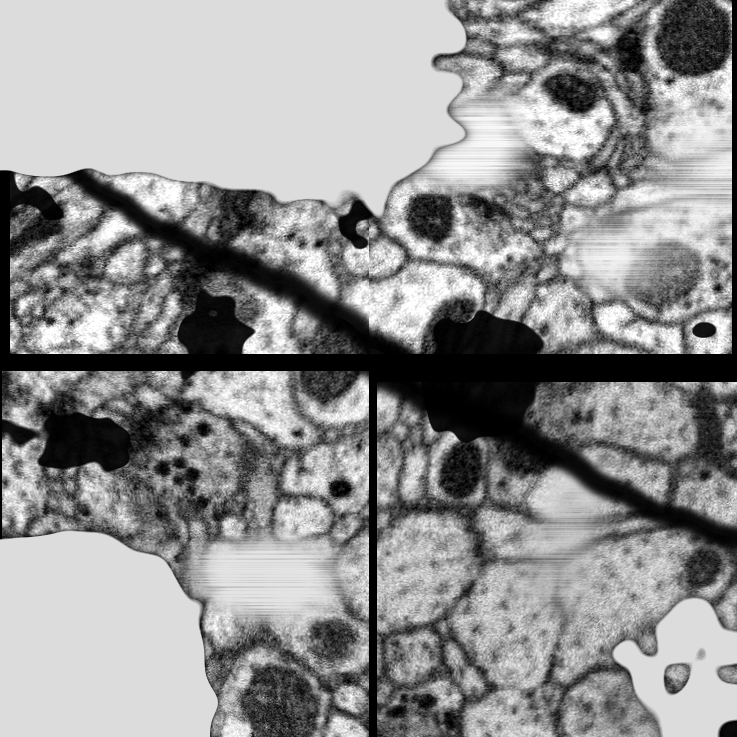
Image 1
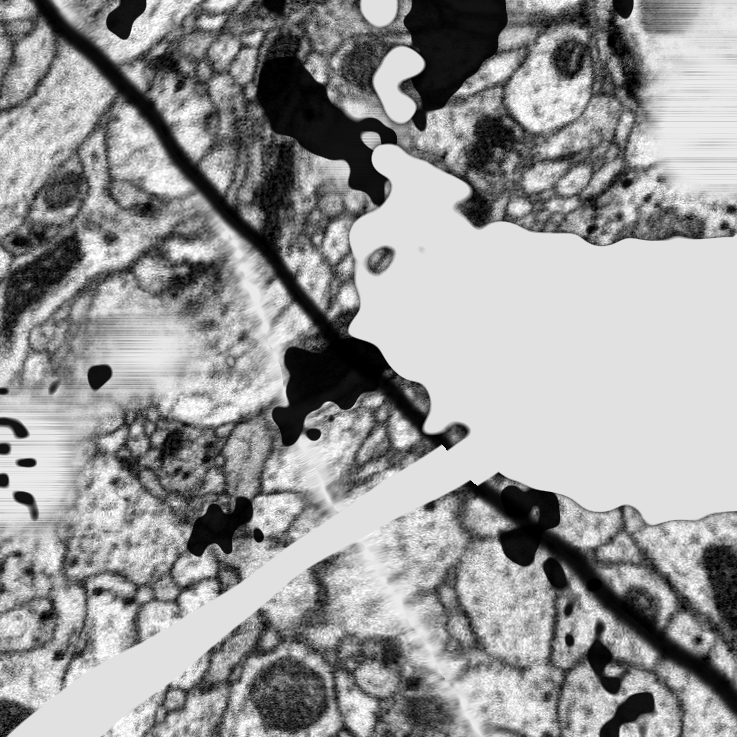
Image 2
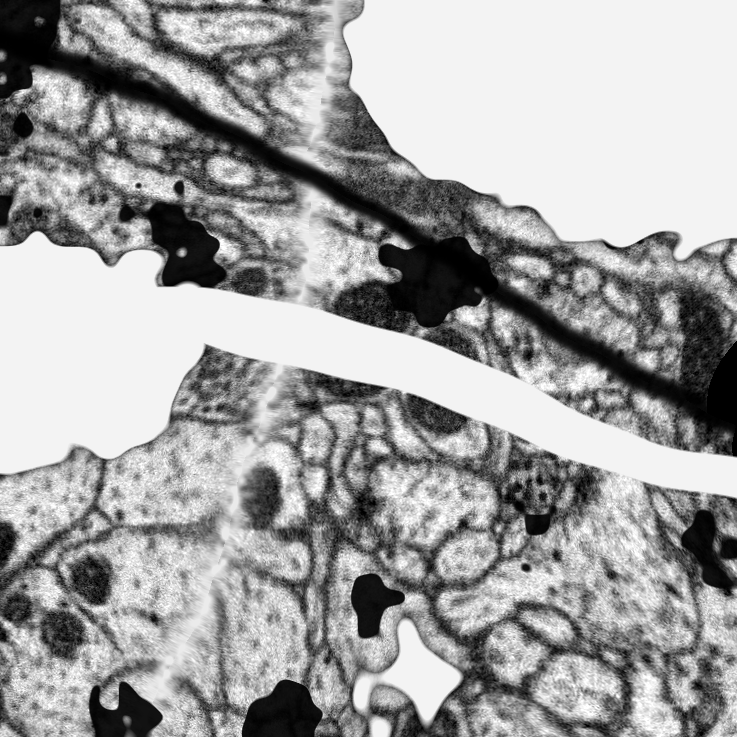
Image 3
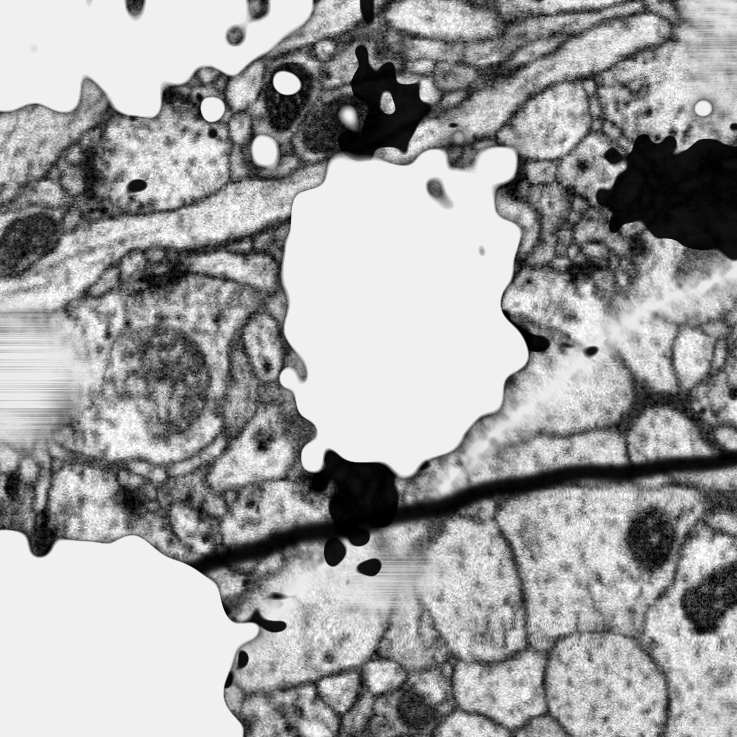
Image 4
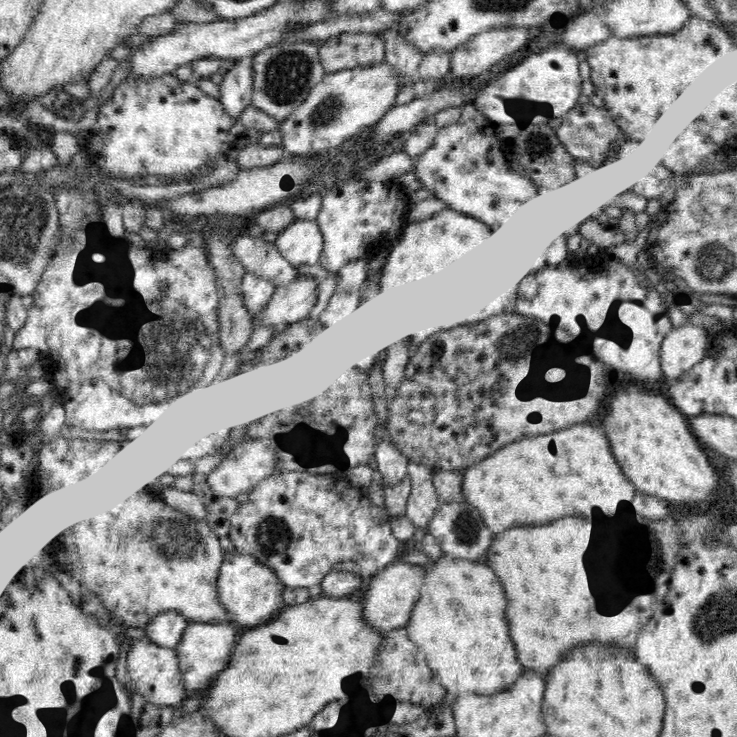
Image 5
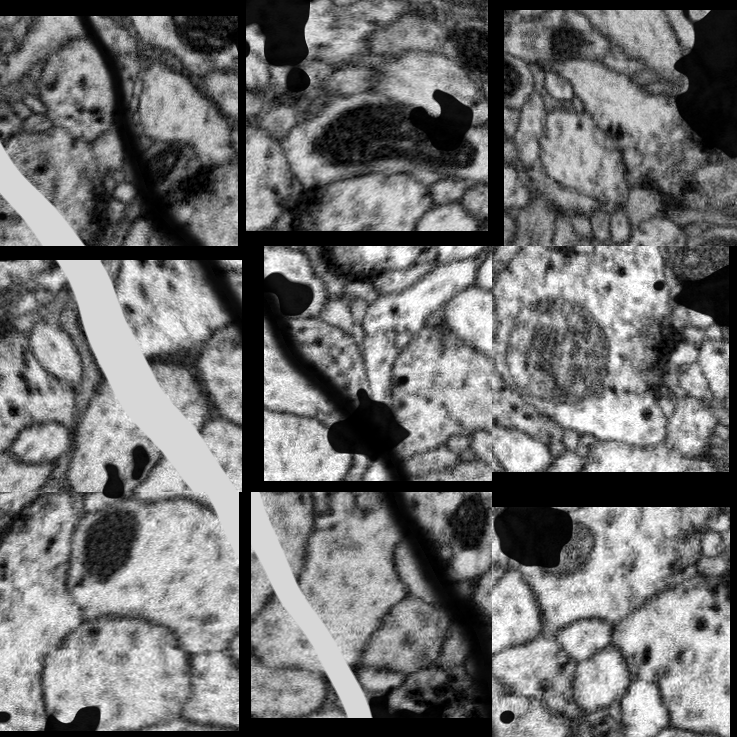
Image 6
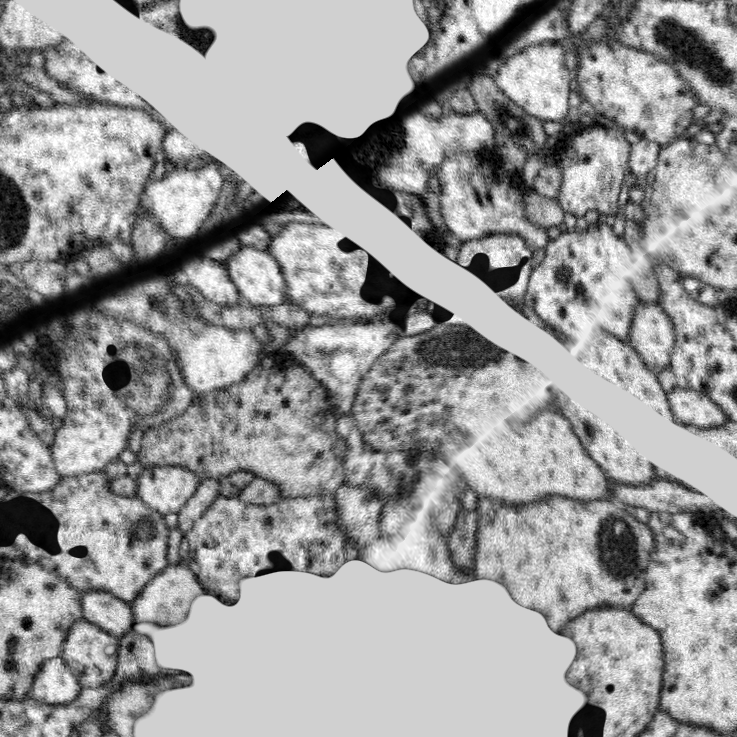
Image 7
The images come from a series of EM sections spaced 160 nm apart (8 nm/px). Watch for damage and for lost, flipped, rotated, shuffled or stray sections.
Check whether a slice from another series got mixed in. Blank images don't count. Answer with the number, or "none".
none

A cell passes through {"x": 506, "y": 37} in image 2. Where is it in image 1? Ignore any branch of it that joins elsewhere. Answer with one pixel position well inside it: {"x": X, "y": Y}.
{"x": 522, "y": 58}

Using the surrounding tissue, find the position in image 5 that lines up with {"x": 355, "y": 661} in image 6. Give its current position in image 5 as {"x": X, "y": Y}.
{"x": 441, "y": 698}

